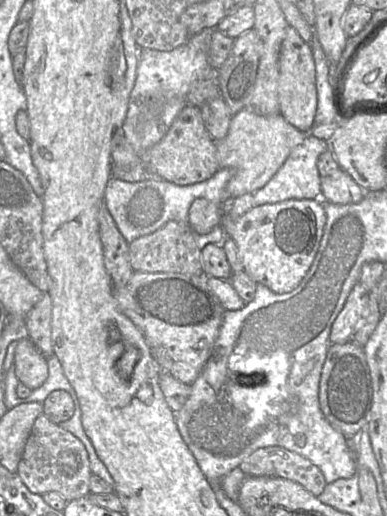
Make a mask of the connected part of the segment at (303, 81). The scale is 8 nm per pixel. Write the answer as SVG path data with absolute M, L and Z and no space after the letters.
M287 26L279 54L278 101L280 115L295 128L310 134L317 110L316 70L310 45Z

